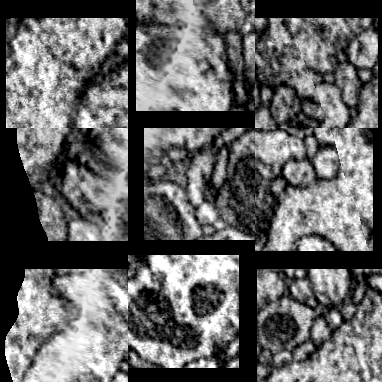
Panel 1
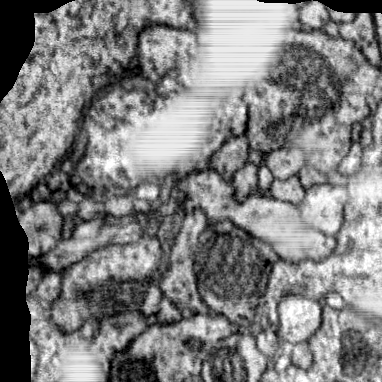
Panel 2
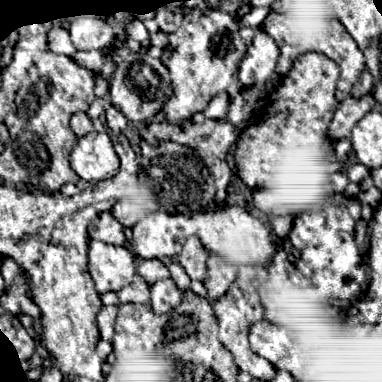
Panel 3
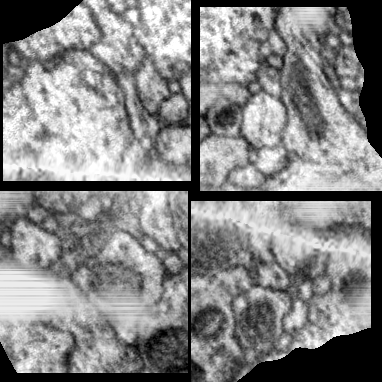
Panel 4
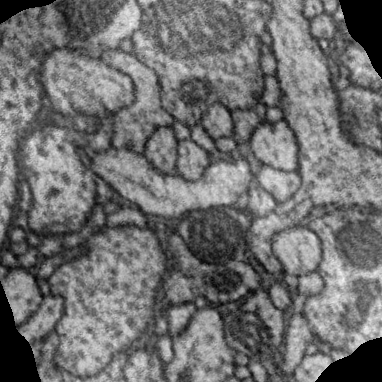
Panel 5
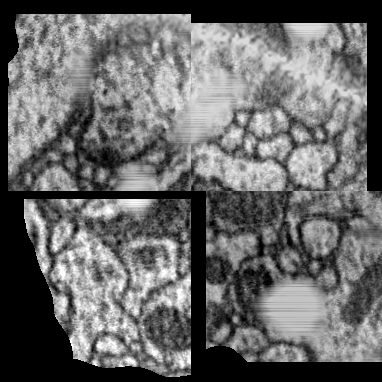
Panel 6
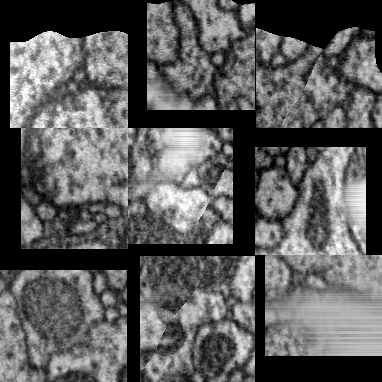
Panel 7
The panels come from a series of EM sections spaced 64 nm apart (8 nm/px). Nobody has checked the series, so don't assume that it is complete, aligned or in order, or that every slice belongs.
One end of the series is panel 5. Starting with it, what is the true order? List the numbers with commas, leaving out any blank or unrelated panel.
5, 3, 2, 6, 4, 7, 1

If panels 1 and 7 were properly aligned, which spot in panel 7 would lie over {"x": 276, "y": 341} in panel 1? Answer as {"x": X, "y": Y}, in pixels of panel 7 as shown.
{"x": 214, "y": 360}

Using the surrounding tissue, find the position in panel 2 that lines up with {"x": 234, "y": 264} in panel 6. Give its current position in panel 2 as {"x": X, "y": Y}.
{"x": 212, "y": 340}

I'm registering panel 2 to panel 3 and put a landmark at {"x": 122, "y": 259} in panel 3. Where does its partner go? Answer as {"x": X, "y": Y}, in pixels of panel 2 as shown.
{"x": 310, "y": 213}

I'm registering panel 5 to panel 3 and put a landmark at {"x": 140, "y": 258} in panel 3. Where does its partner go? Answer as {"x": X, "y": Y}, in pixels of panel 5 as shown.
{"x": 244, "y": 154}

